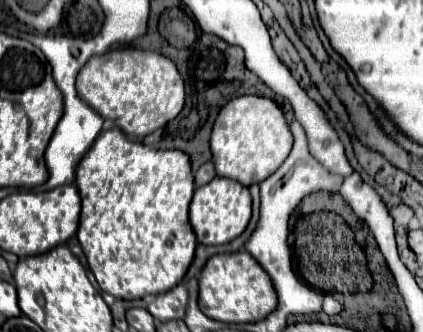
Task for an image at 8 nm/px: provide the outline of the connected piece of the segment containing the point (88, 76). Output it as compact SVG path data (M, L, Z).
M118 49L108 51L102 57L92 57L78 73L76 87L88 105L132 137L146 137L164 127L180 115L186 103L184 79L174 61L160 53L142 49Z

